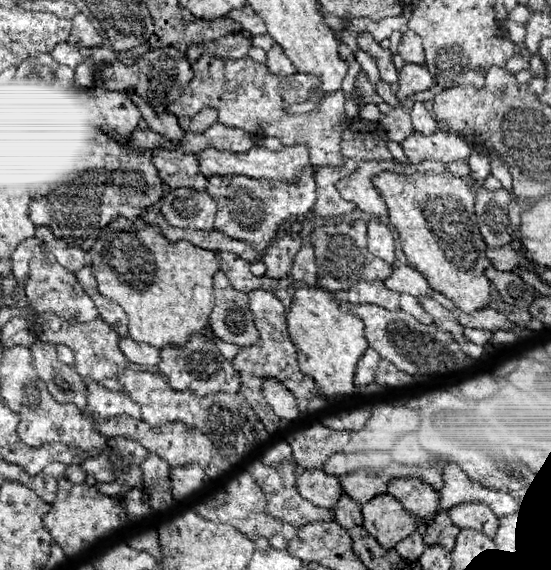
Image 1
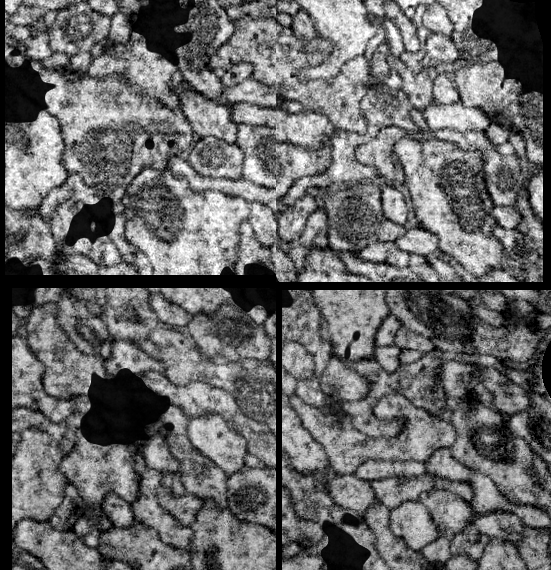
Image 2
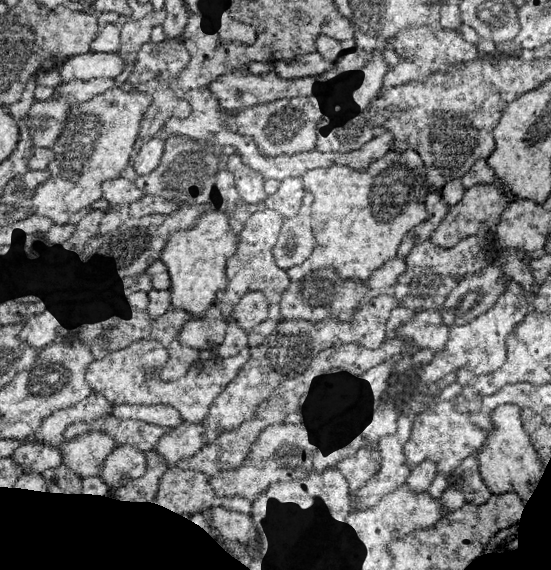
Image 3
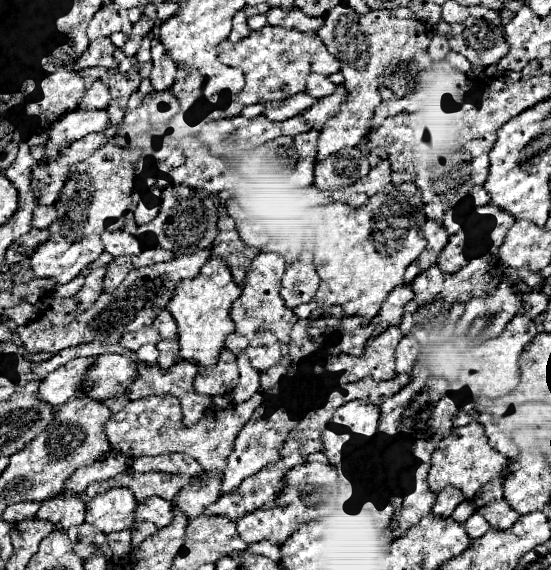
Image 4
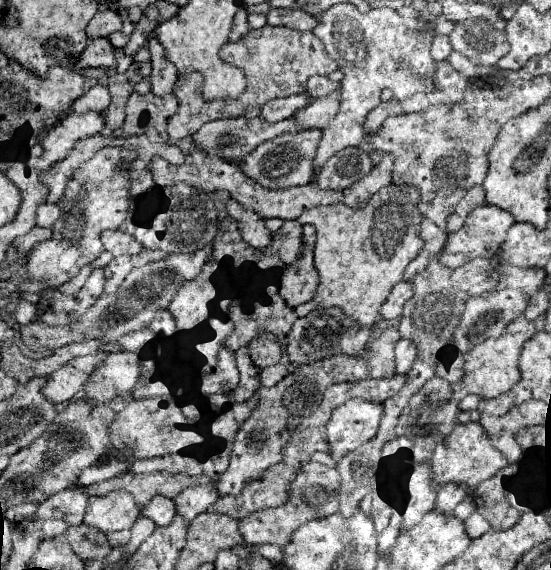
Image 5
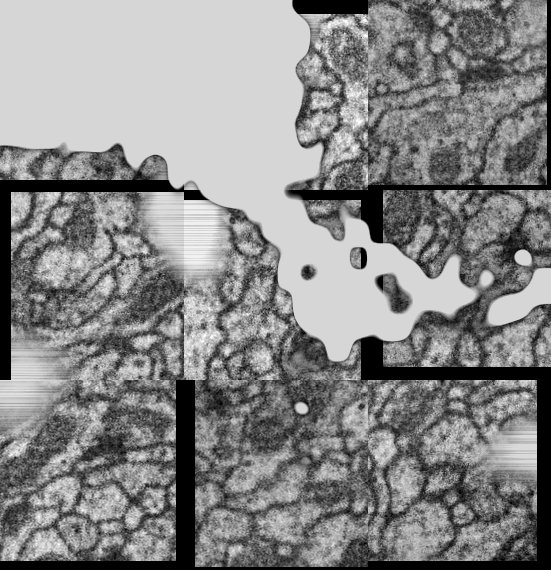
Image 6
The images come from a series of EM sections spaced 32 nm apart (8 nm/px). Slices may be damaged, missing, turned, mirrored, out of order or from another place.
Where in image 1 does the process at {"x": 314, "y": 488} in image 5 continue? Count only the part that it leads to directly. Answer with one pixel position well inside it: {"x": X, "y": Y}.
{"x": 231, "y": 496}

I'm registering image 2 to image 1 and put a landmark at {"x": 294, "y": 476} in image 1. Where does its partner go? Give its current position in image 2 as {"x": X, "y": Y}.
{"x": 326, "y": 480}

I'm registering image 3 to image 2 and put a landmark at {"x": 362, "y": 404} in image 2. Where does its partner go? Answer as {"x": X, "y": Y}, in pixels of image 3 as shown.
{"x": 180, "y": 351}

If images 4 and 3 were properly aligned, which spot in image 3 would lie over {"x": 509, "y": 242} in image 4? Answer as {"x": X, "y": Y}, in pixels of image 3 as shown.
{"x": 506, "y": 219}

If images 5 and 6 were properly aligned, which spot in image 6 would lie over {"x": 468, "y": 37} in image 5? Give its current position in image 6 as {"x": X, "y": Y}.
{"x": 464, "y": 31}

